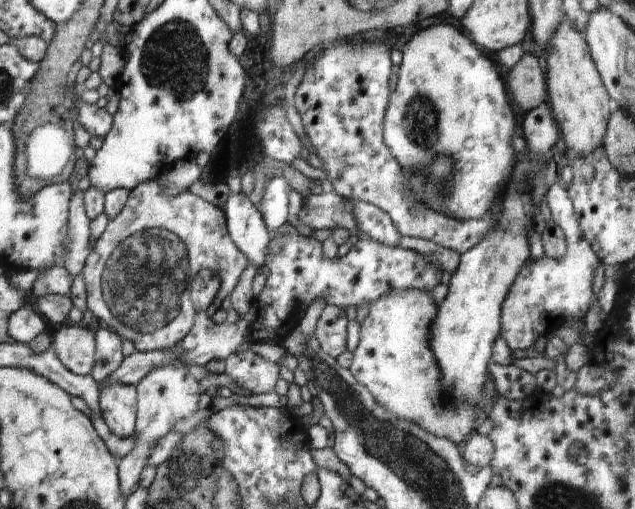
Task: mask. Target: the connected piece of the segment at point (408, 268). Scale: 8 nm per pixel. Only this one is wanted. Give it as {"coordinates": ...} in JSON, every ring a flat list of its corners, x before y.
{"coordinates":[[289,223,280,226,275,235,271,237,275,238,276,236,283,237,285,239,285,245,277,254,272,254,271,252,267,254,264,263,266,267,268,267,268,275,266,275,267,280,259,297,255,298,252,302,248,313,241,315,235,323,214,323,212,318,205,314,205,311,213,302,220,288,220,276,214,270,202,268,202,271,196,275,196,279,194,279,192,285,190,285,190,299,192,299,194,305,197,306,197,315,194,316,193,319,193,331,180,343,179,349,182,349,182,351,180,350,180,353,169,350,136,352,124,358,120,367,115,369,112,375,106,379,106,381,102,381,100,385,105,386,112,382,136,385,154,368,167,366,174,361,190,365,206,365,206,363,212,361,212,359,226,360,228,356,232,356,233,353,236,353,236,350,242,343,251,342,261,344,262,342,268,342,282,345,283,338,298,321,302,319,308,306,316,297,324,297,327,304,346,309,348,305,354,305,354,307,356,307,364,302,370,305,374,300,382,297,390,290,423,289,432,291,436,285,442,283,440,279,442,279,443,270,440,267,437,268,433,266,422,257,421,253,414,250,405,250,401,247,391,248,384,244,378,244,376,241,358,240,356,244,350,248,350,251,346,253,346,256,328,259,323,254,322,245,318,240,312,238,312,236,301,235,296,228]]}

